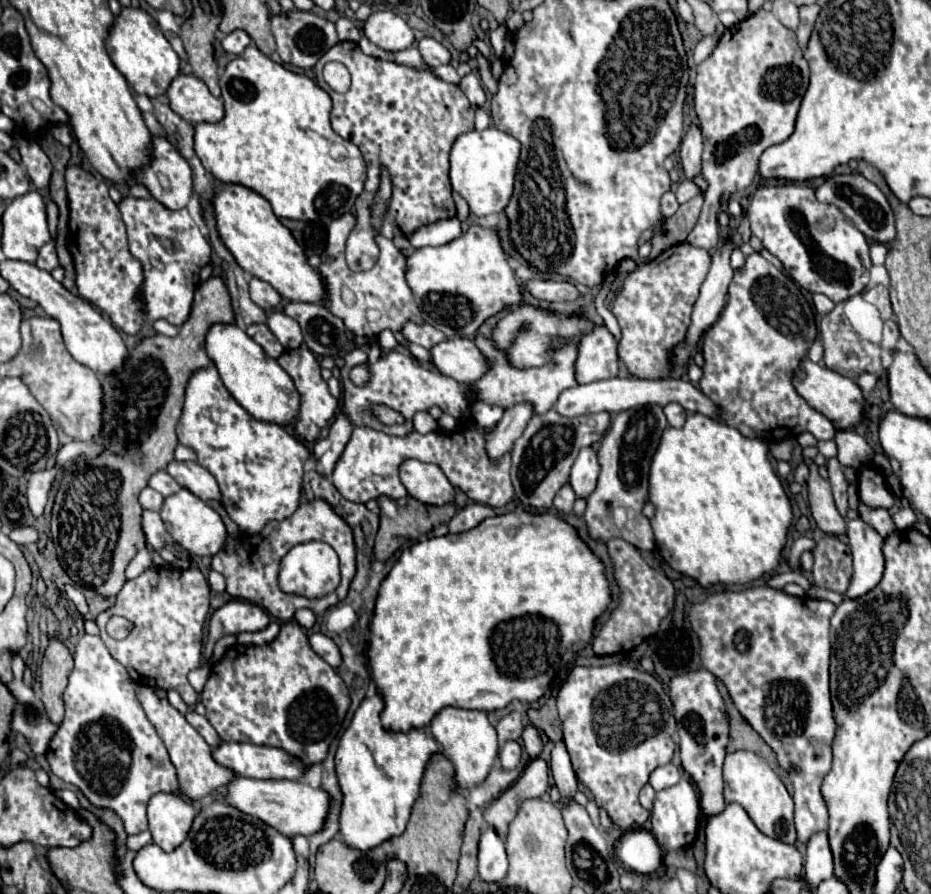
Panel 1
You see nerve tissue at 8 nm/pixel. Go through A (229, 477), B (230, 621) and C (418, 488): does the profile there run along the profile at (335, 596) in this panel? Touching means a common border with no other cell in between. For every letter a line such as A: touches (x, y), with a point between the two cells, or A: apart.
A: touches (271, 520)
B: touches (255, 604)
C: apart

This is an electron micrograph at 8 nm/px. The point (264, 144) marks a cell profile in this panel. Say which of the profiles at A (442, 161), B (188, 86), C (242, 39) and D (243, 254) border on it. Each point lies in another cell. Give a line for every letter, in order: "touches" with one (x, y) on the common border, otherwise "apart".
A: touches (343, 137)
B: touches (219, 120)
C: touches (244, 49)
D: touches (256, 192)

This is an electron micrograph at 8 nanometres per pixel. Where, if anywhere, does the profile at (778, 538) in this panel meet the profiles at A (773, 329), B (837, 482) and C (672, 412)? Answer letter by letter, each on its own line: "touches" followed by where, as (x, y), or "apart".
A: touches (744, 434)
B: apart
C: touches (680, 426)

